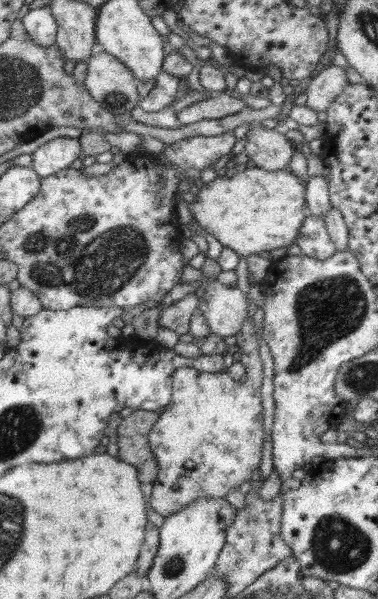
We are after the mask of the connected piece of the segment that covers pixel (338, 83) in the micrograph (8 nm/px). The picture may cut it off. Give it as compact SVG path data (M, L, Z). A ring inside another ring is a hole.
M331 64L319 72L319 74L311 80L308 85L307 93L307 103L306 105L315 110L317 113L319 111L327 111L330 103L343 91L344 87L348 84L347 74L343 68Z

